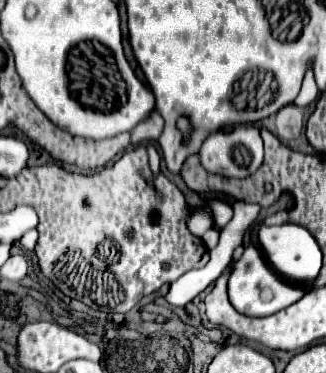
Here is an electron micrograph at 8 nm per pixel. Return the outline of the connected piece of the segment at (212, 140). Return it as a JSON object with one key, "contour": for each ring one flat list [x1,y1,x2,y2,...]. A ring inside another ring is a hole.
{"contour":[[247,124,247,126,237,126,231,132,215,132,207,136,199,148,199,160,201,166,211,174,219,174,227,178,251,176,263,164,263,140,259,128]]}

